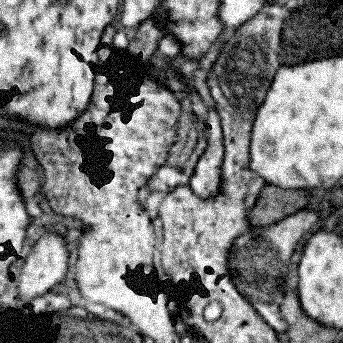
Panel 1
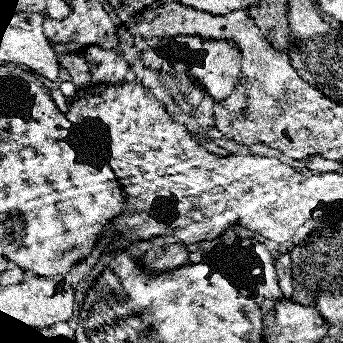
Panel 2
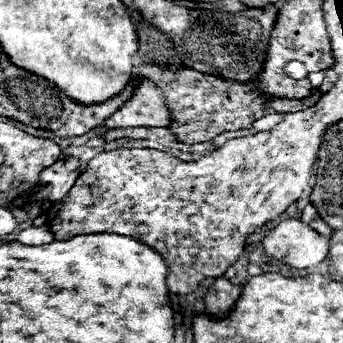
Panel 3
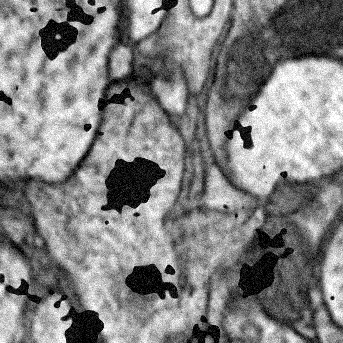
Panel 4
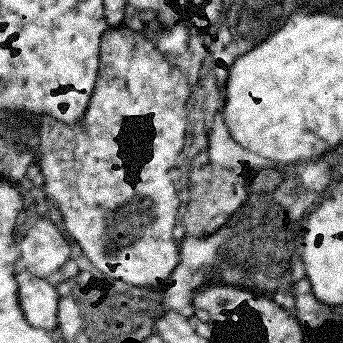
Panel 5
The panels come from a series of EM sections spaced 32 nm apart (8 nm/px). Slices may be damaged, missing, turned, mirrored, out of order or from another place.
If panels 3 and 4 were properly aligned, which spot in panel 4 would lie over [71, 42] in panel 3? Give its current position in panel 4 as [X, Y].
[286, 138]

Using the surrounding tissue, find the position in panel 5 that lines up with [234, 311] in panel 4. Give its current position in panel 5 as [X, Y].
[204, 281]

